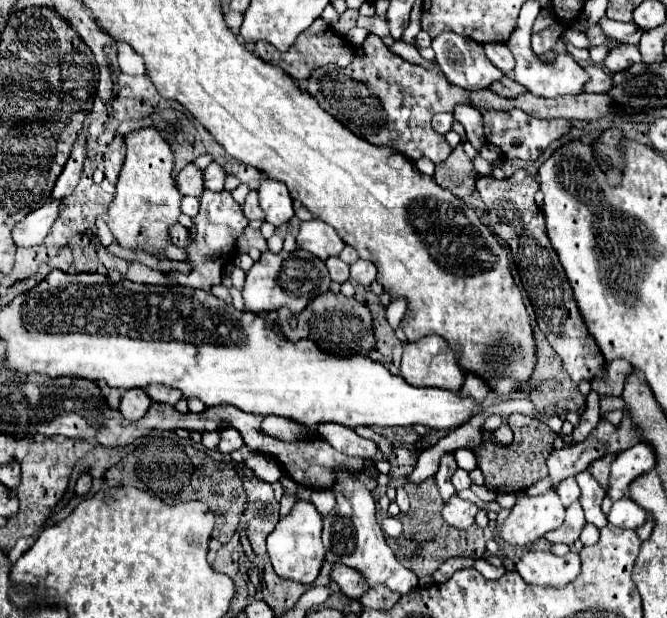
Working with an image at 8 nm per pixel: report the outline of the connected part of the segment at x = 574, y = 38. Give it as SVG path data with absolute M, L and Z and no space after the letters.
M567 31L565 33L565 37L575 45L575 47L583 47L583 49L589 49L589 47L593 47L591 45L591 39L585 35L585 33L577 33L577 31Z

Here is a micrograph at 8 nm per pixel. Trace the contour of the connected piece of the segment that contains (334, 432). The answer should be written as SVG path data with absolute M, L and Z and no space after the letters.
M321 423L317 431L325 441L329 441L337 451L345 455L361 455L365 459L375 455L375 443L371 439L359 437L351 427L339 423Z

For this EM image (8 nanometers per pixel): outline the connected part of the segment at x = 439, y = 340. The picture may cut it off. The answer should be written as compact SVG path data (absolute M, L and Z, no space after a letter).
M427 335L403 347L401 375L415 387L441 387L451 391L459 391L465 381L465 371L459 365L459 357L455 355L455 349L451 349L449 343L439 335Z

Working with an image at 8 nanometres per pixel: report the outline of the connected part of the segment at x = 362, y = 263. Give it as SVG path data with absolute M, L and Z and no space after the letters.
M357 259L357 261L351 265L351 279L353 279L355 283L371 285L371 283L375 281L375 275L377 275L377 269L375 269L375 265L371 265L371 261Z

